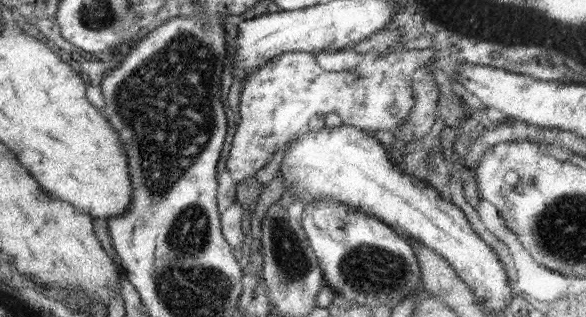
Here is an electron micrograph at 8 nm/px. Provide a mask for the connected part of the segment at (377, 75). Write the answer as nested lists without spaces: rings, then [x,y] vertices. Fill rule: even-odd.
[[[431,48],[398,49],[388,56],[379,58],[377,54],[365,55],[361,61],[343,72],[327,72],[317,64],[313,53],[309,52],[285,52],[281,56],[273,58],[271,62],[263,64],[259,70],[251,72],[246,77],[241,89],[241,104],[239,104],[239,121],[237,130],[231,140],[231,150],[227,158],[226,169],[232,177],[233,184],[243,183],[249,180],[255,171],[260,170],[276,152],[285,148],[285,144],[297,136],[308,133],[309,120],[315,114],[338,114],[343,125],[351,125],[363,130],[378,130],[401,132],[401,126],[411,114],[413,108],[413,83],[419,70],[433,57]]]

